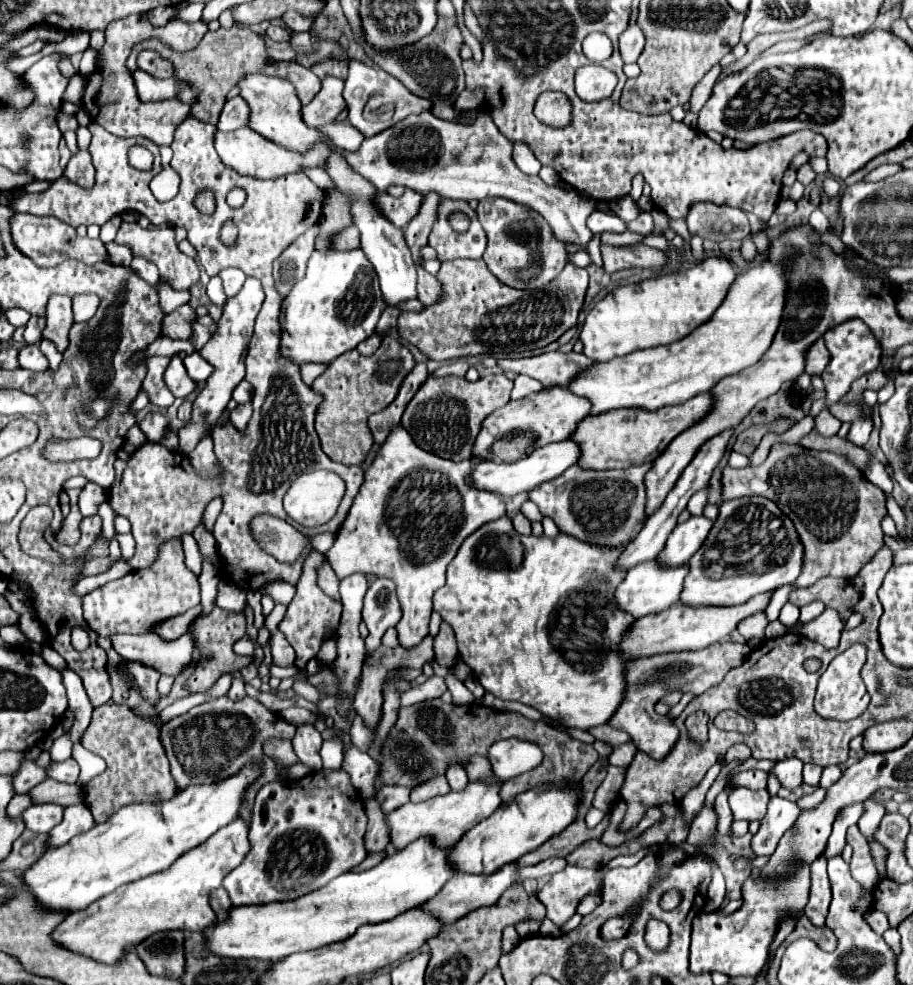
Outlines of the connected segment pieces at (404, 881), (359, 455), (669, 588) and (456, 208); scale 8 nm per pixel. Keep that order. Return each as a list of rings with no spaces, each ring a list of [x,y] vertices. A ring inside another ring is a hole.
[[[420,837],[408,847],[396,851],[394,855],[386,857],[376,867],[362,871],[362,873],[346,873],[328,883],[326,887],[304,895],[294,901],[278,901],[278,903],[262,903],[262,905],[246,905],[246,907],[232,907],[230,919],[226,923],[218,923],[214,931],[206,931],[208,949],[216,955],[230,957],[230,959],[270,959],[278,961],[298,951],[310,951],[318,949],[330,943],[344,941],[356,933],[358,927],[370,925],[370,923],[384,923],[390,921],[408,909],[424,905],[428,899],[432,899],[444,885],[454,877],[454,869],[448,861],[452,847],[436,847],[432,837]]]
[[[384,337],[378,351],[370,357],[362,357],[356,349],[334,359],[324,375],[314,381],[324,401],[318,405],[316,431],[322,443],[322,451],[336,463],[362,465],[374,445],[374,437],[368,427],[368,417],[386,409],[398,395],[404,377],[416,367],[414,355],[398,339]]]
[[[658,559],[638,563],[636,567],[630,569],[624,583],[620,583],[620,587],[616,589],[616,605],[620,609],[628,611],[630,615],[634,615],[636,619],[642,617],[642,615],[650,615],[654,611],[664,611],[666,607],[672,607],[680,601],[684,577],[688,575],[688,571],[690,571],[688,563],[682,563],[682,565],[676,565],[676,567],[670,567],[670,565],[666,565]]]
[[[446,199],[446,203],[442,203],[442,211],[438,211],[438,223],[434,223],[428,245],[438,253],[440,261],[482,259],[486,249],[486,235],[482,225],[478,223],[476,211],[470,209],[468,201]],[[452,213],[464,213],[470,217],[470,227],[466,233],[456,233],[450,227],[448,217]]]

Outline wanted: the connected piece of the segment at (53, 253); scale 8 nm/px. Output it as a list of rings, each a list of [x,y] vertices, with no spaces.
[[[18,213],[10,221],[12,237],[16,247],[28,255],[38,267],[56,267],[66,259],[80,259],[84,263],[98,263],[106,259],[106,247],[100,239],[80,237],[74,227],[50,217],[36,217],[28,213]]]

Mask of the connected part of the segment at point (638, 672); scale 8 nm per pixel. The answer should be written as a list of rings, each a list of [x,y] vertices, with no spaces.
[[[714,643],[702,651],[680,651],[680,653],[666,653],[666,655],[652,655],[646,659],[636,659],[626,667],[626,699],[616,715],[610,719],[612,727],[628,731],[638,751],[648,753],[652,759],[664,759],[678,741],[678,729],[674,727],[674,717],[662,717],[654,711],[654,705],[672,691],[682,693],[704,693],[710,687],[718,685],[722,677],[744,663],[750,647],[738,643]]]

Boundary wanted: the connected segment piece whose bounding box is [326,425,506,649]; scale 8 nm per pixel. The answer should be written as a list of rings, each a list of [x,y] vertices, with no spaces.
[[[400,425],[392,429],[378,455],[380,457],[376,457],[376,463],[366,471],[364,485],[360,487],[360,493],[356,495],[354,505],[326,557],[330,559],[330,565],[336,571],[338,579],[362,571],[366,575],[372,573],[376,577],[390,577],[396,583],[398,599],[402,605],[402,619],[396,625],[398,641],[400,647],[412,649],[420,645],[420,641],[428,635],[432,595],[444,585],[446,567],[454,559],[458,547],[480,525],[506,515],[506,507],[500,495],[476,489],[466,481],[466,475],[470,475],[472,469],[470,461],[450,463],[448,459],[440,459],[428,451],[422,451],[412,441],[412,437],[402,431]]]

